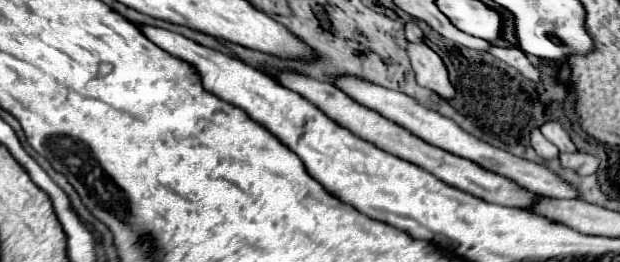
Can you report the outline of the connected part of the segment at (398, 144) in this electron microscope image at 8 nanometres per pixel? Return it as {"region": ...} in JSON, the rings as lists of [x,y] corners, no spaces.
{"region":[[[280,74],[280,84],[290,88],[290,90],[294,90],[294,92],[298,92],[306,100],[310,100],[328,118],[332,118],[340,126],[348,128],[356,136],[360,136],[364,140],[370,140],[378,148],[382,148],[386,152],[394,152],[396,156],[406,158],[406,160],[422,166],[424,170],[430,170],[430,174],[434,174],[436,178],[440,178],[442,182],[446,182],[446,184],[450,184],[450,186],[454,186],[458,190],[474,194],[474,196],[478,196],[478,198],[482,198],[486,202],[492,202],[492,204],[502,204],[502,206],[512,206],[512,208],[522,208],[522,210],[532,208],[540,198],[540,194],[518,186],[514,180],[510,180],[506,176],[490,172],[490,170],[486,170],[486,168],[482,168],[482,166],[478,166],[478,164],[474,164],[474,162],[470,162],[466,158],[454,156],[454,154],[450,154],[450,152],[446,152],[442,148],[436,148],[436,146],[424,142],[422,138],[414,136],[410,130],[406,130],[406,128],[402,128],[402,126],[398,126],[394,122],[388,122],[388,118],[382,118],[378,112],[354,102],[348,94],[344,94],[336,86],[330,86],[330,84],[324,84],[324,82],[306,78],[306,76],[298,76],[298,74]]]}

